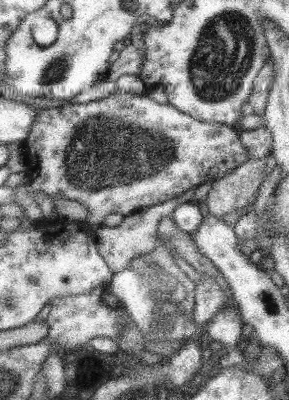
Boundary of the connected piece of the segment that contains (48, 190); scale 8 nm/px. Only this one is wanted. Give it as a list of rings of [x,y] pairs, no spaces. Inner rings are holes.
[[[116,91],[105,99],[90,101],[86,104],[74,103],[50,109],[37,109],[34,121],[32,121],[30,129],[28,129],[28,135],[22,141],[26,151],[26,180],[32,185],[34,190],[40,190],[40,192],[52,199],[68,199],[78,201],[79,204],[82,204],[84,209],[88,210],[88,217],[82,223],[93,233],[102,226],[102,218],[108,214],[118,214],[121,216],[132,214],[140,208],[162,203],[184,193],[184,191],[188,191],[188,189],[211,183],[232,172],[238,165],[247,161],[247,150],[240,144],[238,135],[239,131],[235,127],[198,121],[196,118],[180,113],[178,109],[174,109],[171,105],[155,103],[146,95],[134,95],[132,93],[120,93]]]

